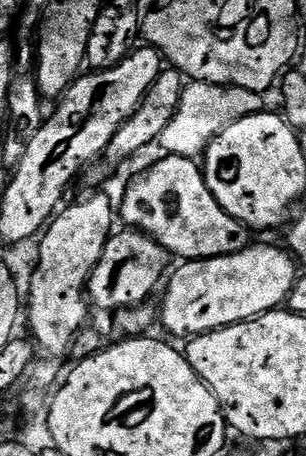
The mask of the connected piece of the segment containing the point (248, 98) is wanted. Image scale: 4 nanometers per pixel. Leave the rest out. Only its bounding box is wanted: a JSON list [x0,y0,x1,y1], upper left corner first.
[159,82,266,160]

